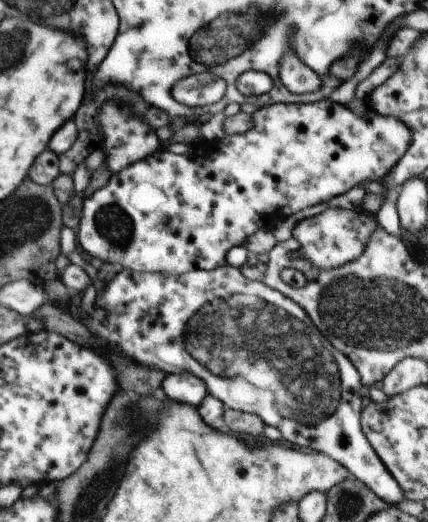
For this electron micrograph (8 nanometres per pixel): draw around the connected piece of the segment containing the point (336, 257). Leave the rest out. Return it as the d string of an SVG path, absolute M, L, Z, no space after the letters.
M328 208L318 216L305 218L294 226L292 237L298 240L300 258L306 258L320 270L340 268L352 260L357 260L364 254L370 234L378 228L374 215L361 208L353 210L344 208Z

